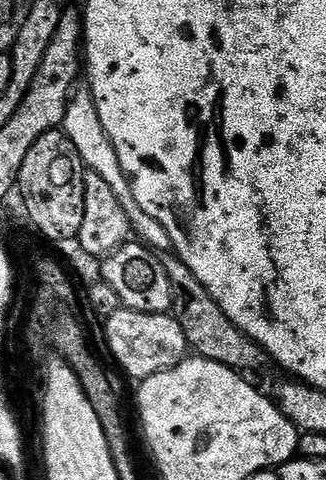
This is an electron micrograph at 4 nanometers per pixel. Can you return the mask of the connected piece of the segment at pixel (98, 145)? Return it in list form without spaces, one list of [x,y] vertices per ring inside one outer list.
[[[77,88],[68,98],[62,132],[68,136],[70,143],[74,143],[74,151],[78,151],[85,170],[98,175],[114,190],[114,196],[118,198],[118,203],[122,203],[122,208],[130,219],[133,234],[157,254],[167,254],[172,249],[170,235],[166,235],[166,227],[162,227],[162,223],[158,223],[158,219],[146,215],[146,211],[142,211],[138,199],[134,199],[132,184],[128,182],[128,176],[122,171],[122,163],[118,163],[118,151],[114,151],[114,143],[110,143],[110,135],[106,135],[106,127],[102,127],[102,119],[98,119],[98,107],[94,107],[91,89]]]

